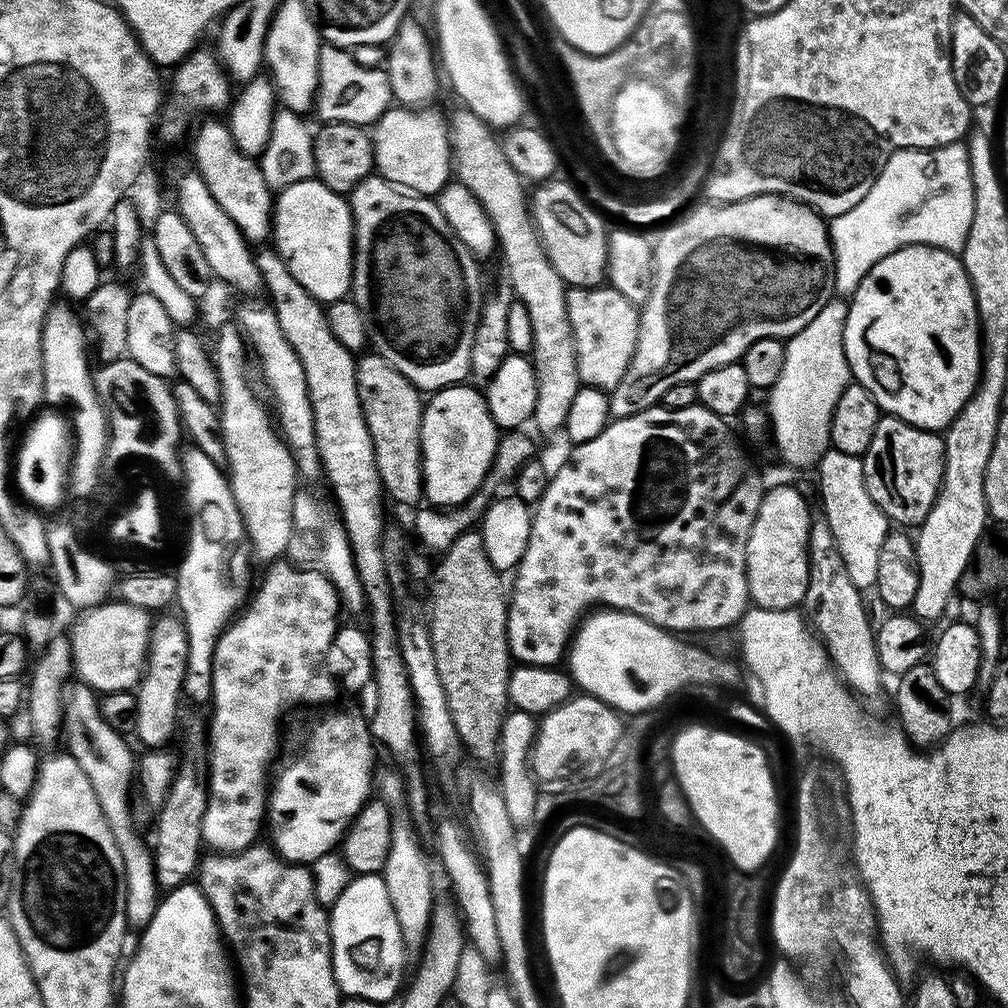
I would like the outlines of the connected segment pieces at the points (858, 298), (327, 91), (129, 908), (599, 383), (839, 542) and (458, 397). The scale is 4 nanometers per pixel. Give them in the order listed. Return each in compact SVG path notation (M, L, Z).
M910 244L872 265L847 301L845 360L851 379L874 398L881 413L897 416L925 432L940 432L976 393L982 367L980 319L963 259L944 248Z
M321 47L320 79L314 99L314 112L317 112L324 122L372 126L390 107L389 101L384 101L386 88L381 77L379 80L370 69L363 68L351 54L351 51L343 47Z
M77 680L67 681L62 693L65 695L63 699L63 721L61 723L62 738L65 742L67 753L78 762L82 772L86 774L87 781L90 782L92 791L100 806L100 810L104 815L104 819L108 825L108 829L112 834L115 849L118 856L122 858L124 872L122 868L122 914L127 923L131 922L137 928L143 928L148 924L150 918L156 910L158 903L158 885L154 876L153 857L151 851L142 844L138 835L134 834L132 820L128 812L128 792L130 784L134 782L136 772L136 760L125 740L117 733L119 732L113 725L105 722L100 716L99 699L97 693L92 691L88 684L84 684Z
M611 286L569 287L564 298L579 379L585 385L601 390L618 387L620 379L628 376L628 367L636 349L640 329L637 305L630 303Z
M828 448L822 452L817 466L823 517L831 530L835 553L842 560L852 584L862 592L867 591L866 588L871 589L875 585L878 550L890 531L890 522L865 488L861 457Z
M461 382L442 388L427 397L420 414L420 470L422 492L429 505L441 509L453 509L466 503L475 493L481 491L480 479L489 475L493 467L498 441L498 429L488 413L488 402L483 395L476 393L475 387Z

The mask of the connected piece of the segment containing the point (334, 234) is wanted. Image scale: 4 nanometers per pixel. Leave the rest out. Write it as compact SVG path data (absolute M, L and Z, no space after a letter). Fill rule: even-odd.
M319 178L296 181L279 189L274 200L274 211L270 216L270 236L273 241L276 239L275 251L279 252L290 274L313 298L331 302L343 300L349 295L352 286L354 229L349 201L341 193L330 190Z

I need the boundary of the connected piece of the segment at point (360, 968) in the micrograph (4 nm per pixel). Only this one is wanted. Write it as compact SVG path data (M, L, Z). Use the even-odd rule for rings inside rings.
M360 874L355 878L349 879L337 899L330 905L330 957L332 959L332 974L336 979L336 985L340 988L341 993L348 998L370 1000L376 1002L377 1004L383 1004L383 1002L392 999L398 990L398 984L393 978L393 971L395 968L400 968L404 964L404 948L406 949L406 941L400 931L400 923L396 921L396 915L392 912L392 903L390 902L388 891L384 885L383 875ZM378 966L380 966L382 972L376 974L376 967Z

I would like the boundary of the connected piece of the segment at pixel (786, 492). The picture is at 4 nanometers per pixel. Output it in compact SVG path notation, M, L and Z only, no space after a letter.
M784 484L781 488L769 487L765 491L744 555L748 594L755 607L787 612L803 605L810 567L809 525L808 504L798 489Z

